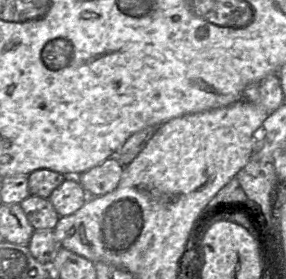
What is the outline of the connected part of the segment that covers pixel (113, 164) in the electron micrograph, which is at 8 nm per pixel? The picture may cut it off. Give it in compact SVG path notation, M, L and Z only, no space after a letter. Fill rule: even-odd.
M109 158L76 178L88 196L102 196L117 188L123 168L116 158Z

